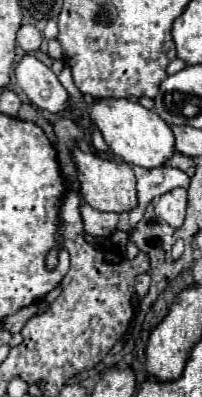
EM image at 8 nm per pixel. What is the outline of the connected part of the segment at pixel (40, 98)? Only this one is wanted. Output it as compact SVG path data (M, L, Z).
M24 55L16 65L16 85L38 109L48 109L58 115L68 107L66 89L60 85L52 69L34 55Z

